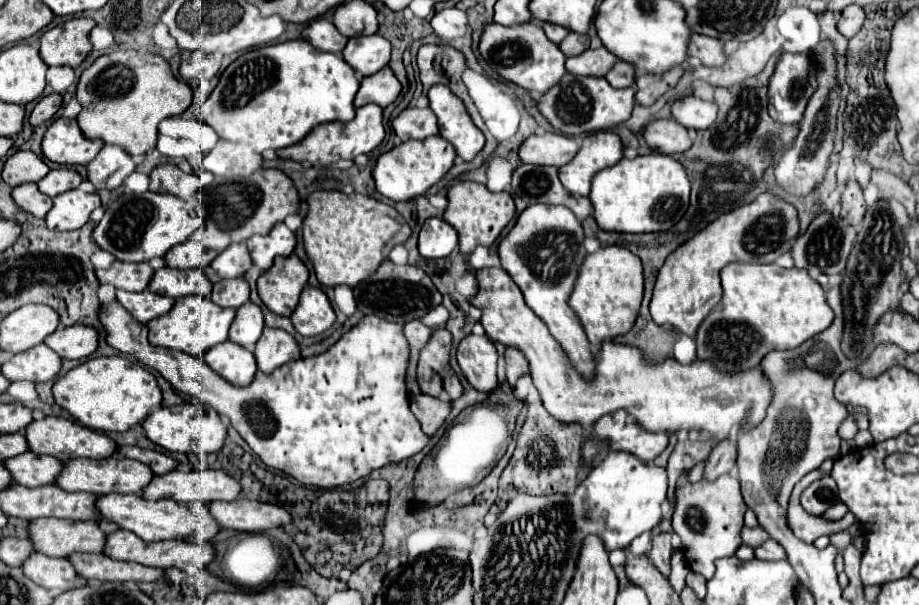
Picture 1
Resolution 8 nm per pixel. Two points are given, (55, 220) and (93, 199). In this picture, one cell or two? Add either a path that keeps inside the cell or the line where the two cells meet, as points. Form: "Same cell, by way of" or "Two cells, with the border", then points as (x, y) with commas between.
Same cell, by way of (63, 211), (80, 203)

